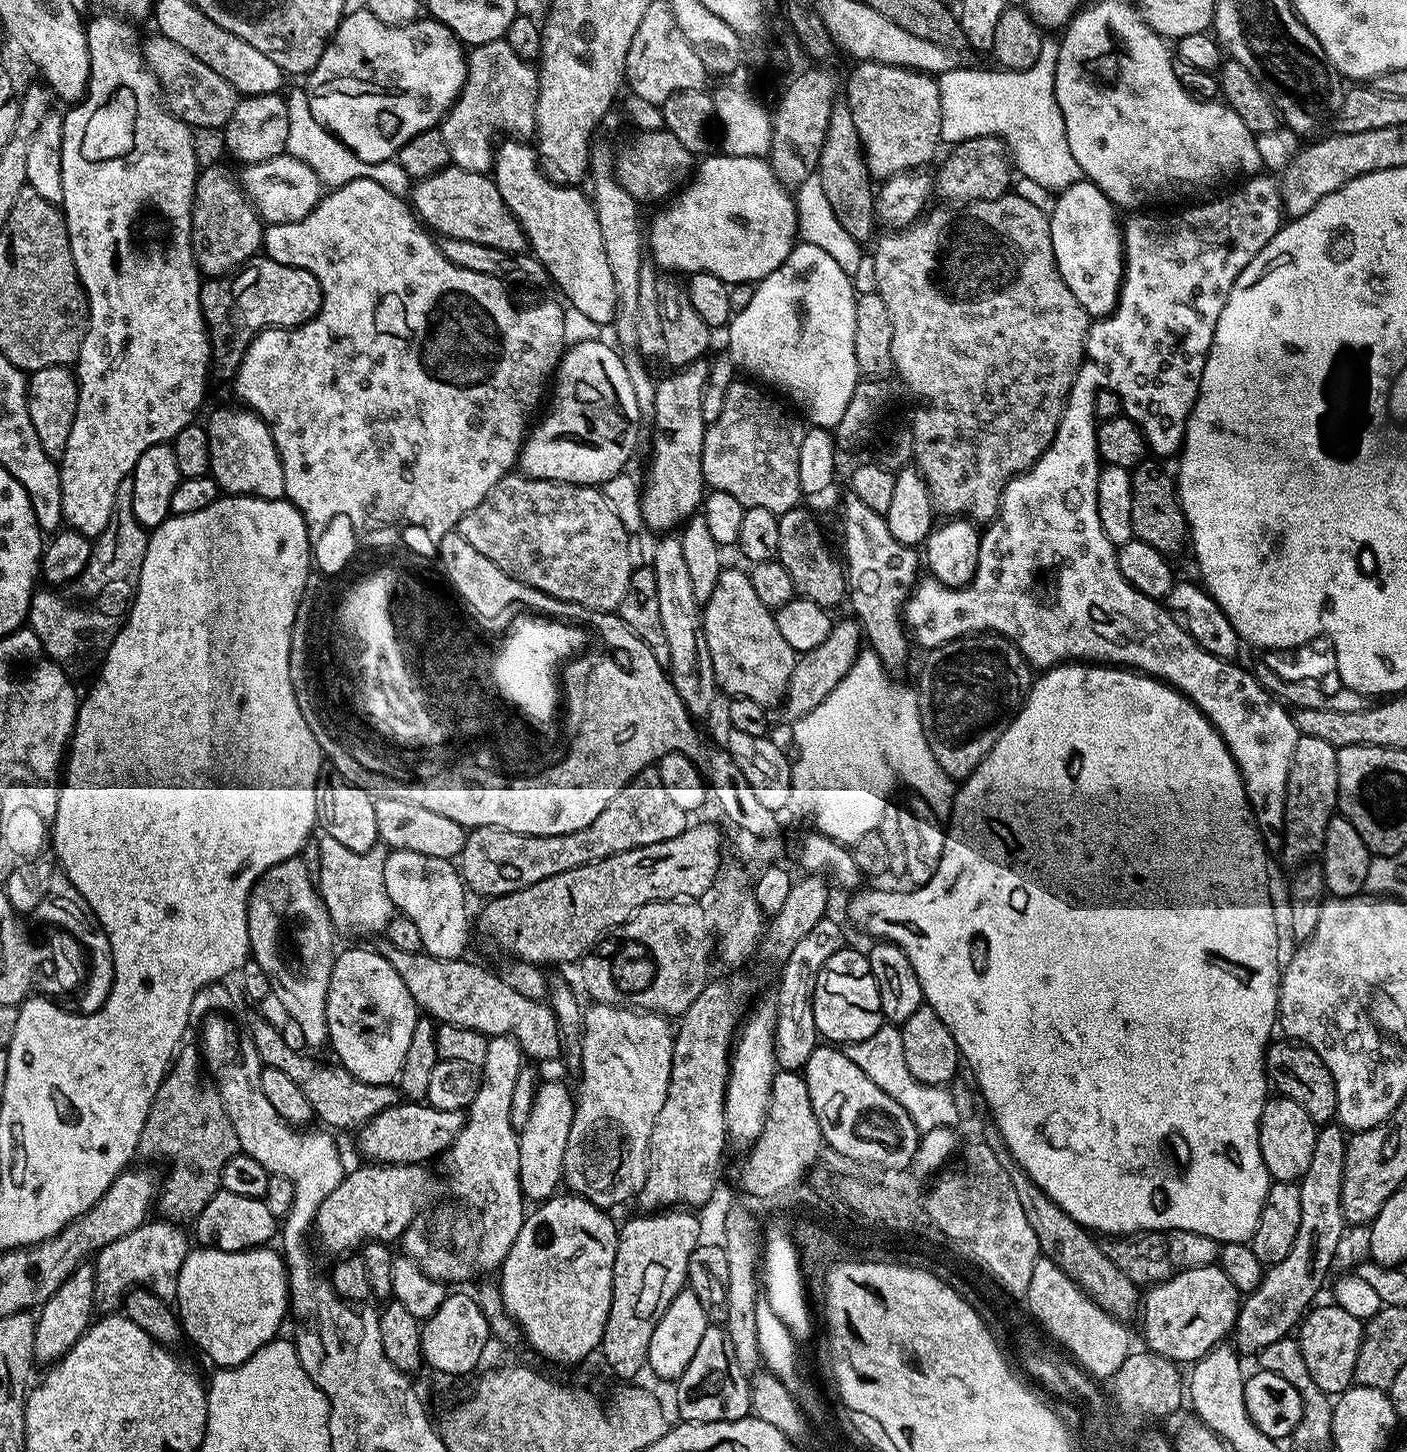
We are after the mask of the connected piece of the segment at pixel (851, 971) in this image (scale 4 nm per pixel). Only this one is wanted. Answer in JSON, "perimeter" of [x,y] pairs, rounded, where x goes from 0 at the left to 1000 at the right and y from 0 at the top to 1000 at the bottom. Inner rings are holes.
{"perimeter":[[[605,652],[597,653],[590,657],[590,660],[587,660],[577,678],[576,688],[580,710],[592,720],[609,719],[618,715],[618,712],[621,712],[627,707],[624,676],[621,676],[616,658]]]}

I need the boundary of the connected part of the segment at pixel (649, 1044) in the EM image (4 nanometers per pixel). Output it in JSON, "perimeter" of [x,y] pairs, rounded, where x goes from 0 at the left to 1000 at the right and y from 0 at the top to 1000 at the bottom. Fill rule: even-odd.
{"perimeter":[[[423,690],[419,692],[414,695],[411,739],[412,753],[410,751],[408,755],[409,764],[405,773],[405,784],[402,784],[399,815],[406,823],[416,825],[426,832],[435,833],[437,829],[443,829],[448,824],[450,826],[459,814],[462,778],[465,778],[465,770],[468,770],[468,764],[471,764],[476,748],[479,708],[475,700],[468,697]]]}

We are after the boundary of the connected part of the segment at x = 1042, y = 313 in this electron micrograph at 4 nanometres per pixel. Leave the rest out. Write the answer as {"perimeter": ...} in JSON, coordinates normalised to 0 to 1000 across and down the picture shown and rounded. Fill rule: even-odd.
{"perimeter":[[[714,134],[706,136],[706,138],[692,138],[690,140],[682,143],[679,142],[668,142],[671,143],[665,143],[663,146],[657,145],[656,148],[649,152],[648,154],[639,158],[631,158],[628,160],[628,163],[625,166],[623,165],[623,174],[620,176],[620,190],[623,192],[621,200],[625,203],[627,208],[630,208],[630,213],[633,213],[633,222],[635,225],[635,233],[633,236],[633,244],[634,244],[634,253],[636,258],[640,258],[641,264],[645,267],[645,270],[649,273],[648,278],[648,290],[647,294],[648,296],[648,317],[650,322],[655,326],[655,329],[660,335],[660,340],[662,344],[662,349],[666,353],[669,353],[671,357],[687,357],[692,360],[704,360],[708,357],[708,352],[711,350],[711,343],[714,340],[714,335],[721,328],[735,321],[735,318],[743,311],[746,307],[746,304],[751,301],[751,297],[753,293],[753,289],[756,284],[756,278],[759,275],[759,272],[762,268],[762,264],[765,262],[765,258],[768,254],[768,251],[771,246],[770,235],[773,233],[773,224],[775,218],[772,213],[769,213],[769,211],[766,211],[766,205],[763,205],[763,202],[760,202],[760,197],[758,197],[758,194],[755,194],[755,189],[752,189],[752,183],[749,178],[749,171],[748,169],[748,162],[746,161],[746,156],[745,152],[746,149],[738,145],[733,139],[721,134]]]}

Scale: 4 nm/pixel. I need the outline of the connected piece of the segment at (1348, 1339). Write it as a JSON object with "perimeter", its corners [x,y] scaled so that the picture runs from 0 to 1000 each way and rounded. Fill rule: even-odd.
{"perimeter":[[[949,897],[937,901],[933,900],[923,913],[923,922],[925,935],[931,943],[931,949],[937,952],[940,958],[950,963],[962,953],[962,938],[965,938],[965,930],[968,927],[969,913],[967,909],[958,905]]]}

